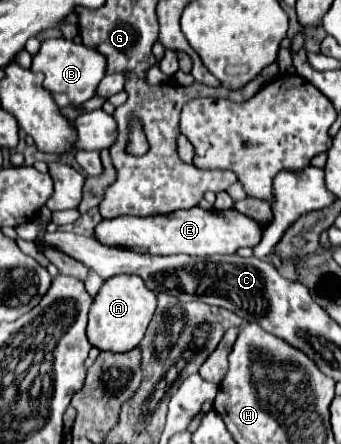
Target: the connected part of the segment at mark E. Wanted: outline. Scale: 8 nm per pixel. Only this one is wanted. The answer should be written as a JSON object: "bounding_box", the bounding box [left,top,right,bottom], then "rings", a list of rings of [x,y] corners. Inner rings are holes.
{"bounding_box":[95,208,263,256],"rings":[[[187,208],[165,216],[121,216],[113,220],[103,220],[95,228],[95,238],[101,244],[121,246],[139,250],[141,254],[191,254],[191,256],[211,256],[211,254],[235,254],[239,248],[253,248],[259,244],[263,228],[257,220],[243,216],[237,210],[203,210]]]}

